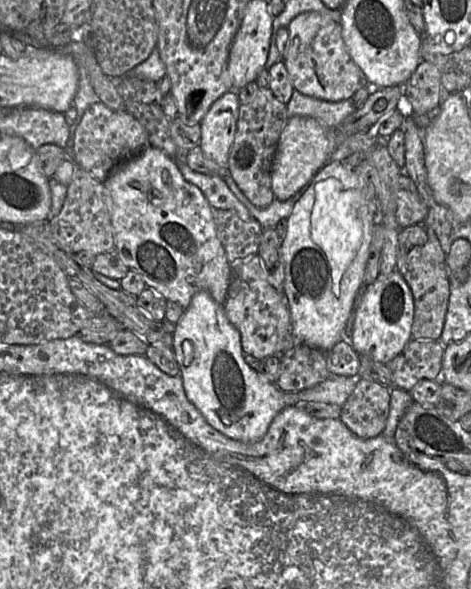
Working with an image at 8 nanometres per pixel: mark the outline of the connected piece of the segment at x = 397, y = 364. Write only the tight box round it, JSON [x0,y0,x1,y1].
[386,339,444,392]

